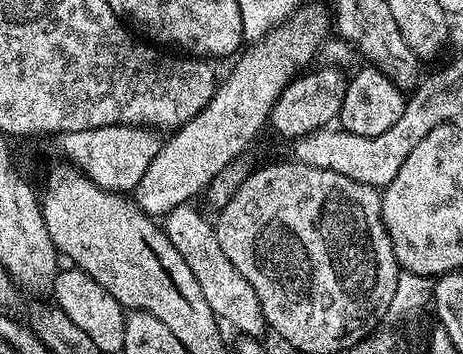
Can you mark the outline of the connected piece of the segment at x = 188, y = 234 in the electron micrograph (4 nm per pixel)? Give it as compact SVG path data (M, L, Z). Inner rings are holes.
M184 205L162 216L161 226L169 241L173 241L173 249L177 249L177 253L185 257L185 265L193 269L193 277L197 277L197 285L201 285L201 293L205 293L205 301L209 301L209 309L213 309L216 319L226 326L228 323L229 326L236 327L240 336L262 336L262 331L266 332L268 326L261 303L257 301L257 295L253 293L249 281L245 281L245 277L233 269L233 261L221 253L212 220L207 220L195 205Z

